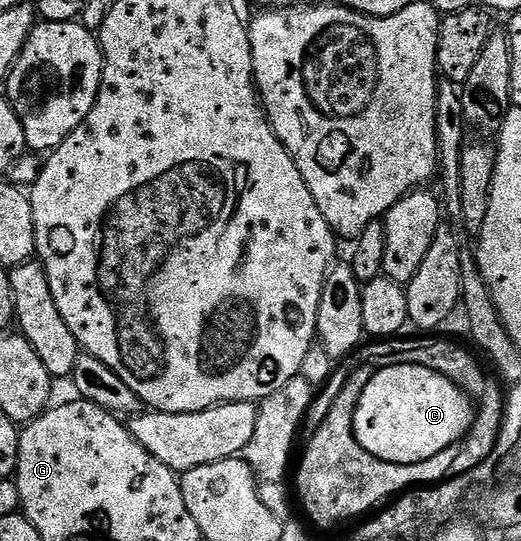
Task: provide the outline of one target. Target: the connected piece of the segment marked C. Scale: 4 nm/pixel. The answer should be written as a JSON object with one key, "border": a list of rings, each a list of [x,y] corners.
{"border":[[[419,364],[393,365],[381,368],[365,385],[359,404],[356,405],[353,429],[362,449],[368,450],[373,457],[397,465],[413,465],[429,457],[437,457],[437,453],[442,451],[452,450],[470,429],[476,410],[472,396],[449,381],[449,377],[441,377],[441,373]]]}

